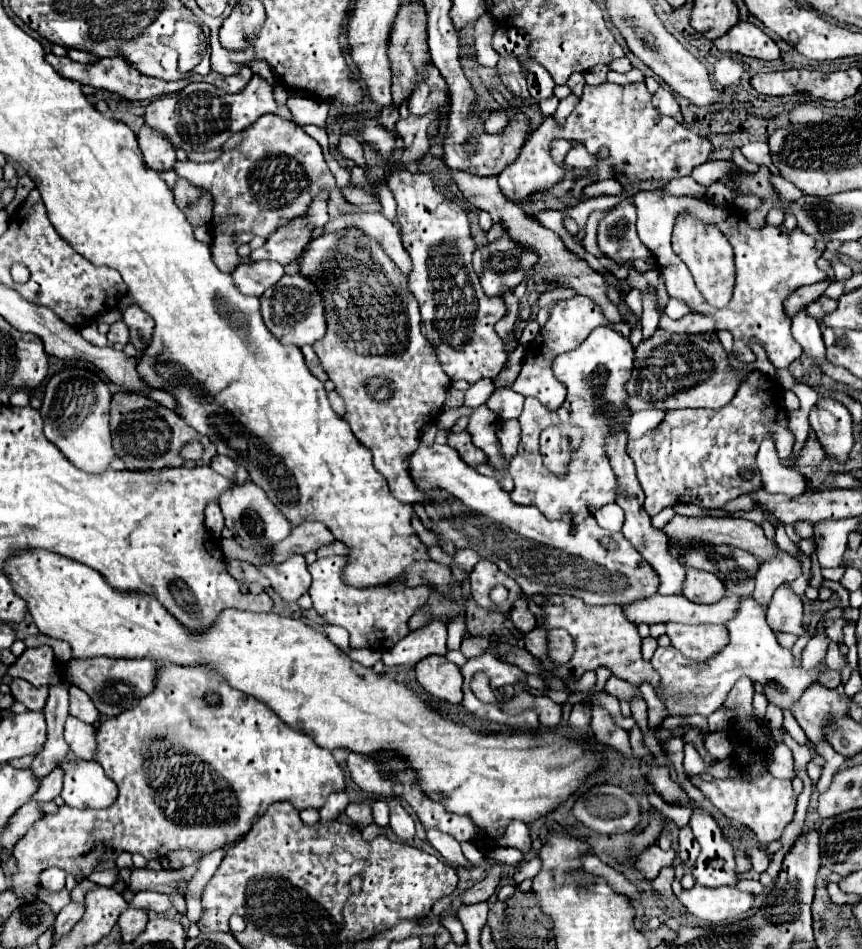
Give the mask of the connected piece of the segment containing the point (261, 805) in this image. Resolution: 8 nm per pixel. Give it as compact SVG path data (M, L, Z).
M158 662L160 670L156 676L156 686L152 690L152 694L144 696L138 706L134 706L132 710L118 714L118 716L100 716L100 728L96 730L96 762L104 768L106 776L114 780L114 784L118 786L118 798L114 800L112 806L104 808L104 810L78 810L72 806L60 806L56 814L44 814L40 820L36 820L36 824L30 826L30 830L24 834L24 838L14 846L14 858L16 858L16 866L12 870L12 890L16 892L16 898L24 898L26 894L36 896L38 894L38 886L40 886L40 872L50 868L50 866L58 866L62 870L66 870L68 874L72 874L76 878L76 882L88 880L88 876L92 872L96 872L96 864L98 862L114 862L118 855L122 852L130 852L130 854L142 854L148 860L154 858L162 858L172 850L182 850L182 848L196 848L204 854L216 850L216 848L224 848L226 844L232 844L234 840L242 838L252 824L266 812L266 808L274 802L290 802L294 804L298 810L306 810L306 808L320 808L324 806L326 798L332 792L344 790L344 772L342 768L336 764L334 756L330 750L320 748L312 736L298 732L294 728L290 728L288 724L284 724L264 702L246 696L244 692L232 688L220 674L216 674L214 670L202 668L202 666L176 666L172 662Z

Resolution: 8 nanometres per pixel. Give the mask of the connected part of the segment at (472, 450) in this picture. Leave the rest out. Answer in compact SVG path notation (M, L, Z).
M464 430L464 432L450 432L450 434L448 434L448 446L452 446L452 448L460 454L460 458L462 458L466 464L474 466L474 468L476 468L478 464L486 464L486 454L480 452L480 450L474 446L472 436L468 436L466 430Z

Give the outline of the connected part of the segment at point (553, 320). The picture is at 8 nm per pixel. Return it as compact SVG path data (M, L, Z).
M574 296L570 300L560 300L552 308L552 316L546 322L546 326L538 332L536 340L532 344L528 344L522 370L520 370L512 390L522 394L522 396L534 396L550 410L556 410L566 398L566 388L554 378L552 362L558 354L564 354L564 352L578 348L588 338L588 334L598 326L610 326L610 324L606 322L600 306L596 306L588 296Z

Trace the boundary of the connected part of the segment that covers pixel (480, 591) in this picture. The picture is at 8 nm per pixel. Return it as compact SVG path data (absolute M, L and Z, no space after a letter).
M480 560L472 574L470 574L470 588L472 588L472 598L476 600L478 606L494 606L494 602L490 600L490 590L496 586L506 586L510 592L510 598L504 606L510 606L514 600L520 598L520 586L506 576L504 572L498 570L498 566L494 562L488 560Z

